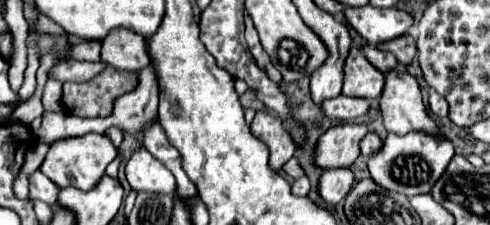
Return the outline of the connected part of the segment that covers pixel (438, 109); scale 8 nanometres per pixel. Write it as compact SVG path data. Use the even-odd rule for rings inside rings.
M435 91L429 93L429 109L439 115L439 117L445 117L447 115L447 103L445 99L441 99L441 95L437 95Z

